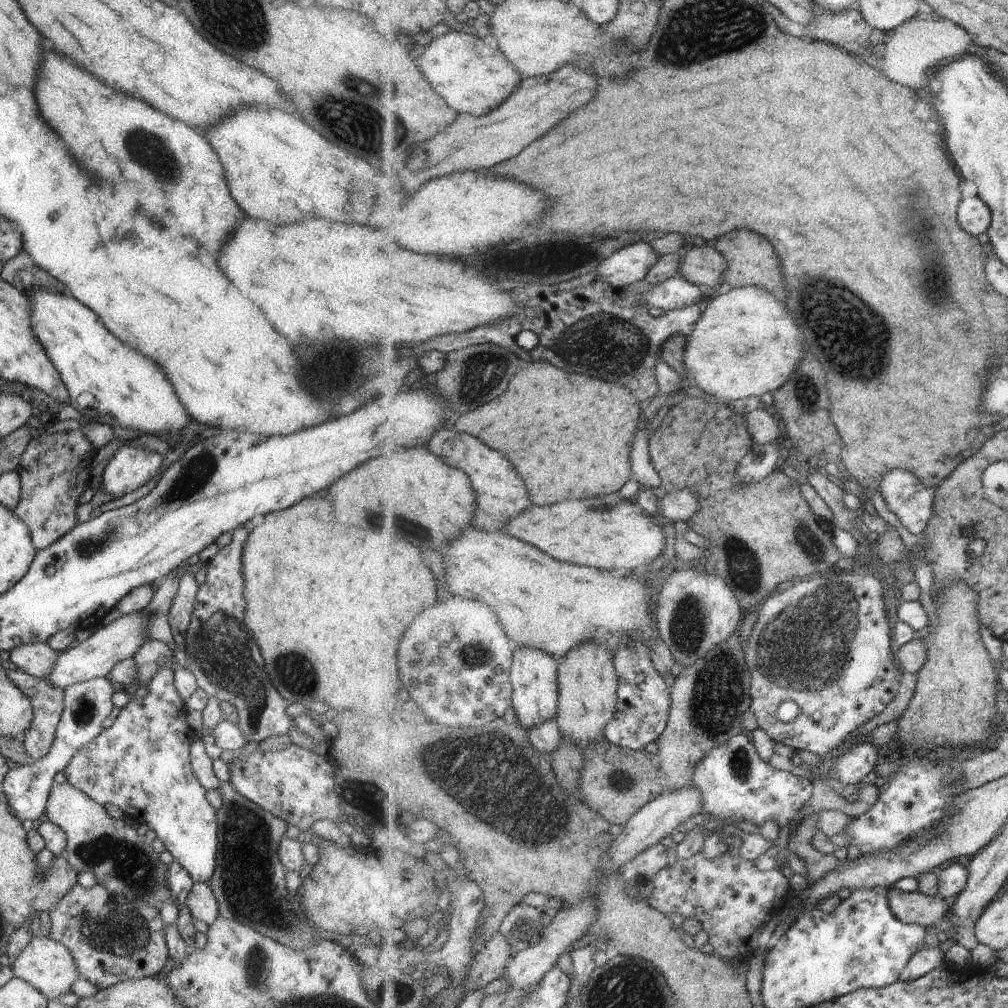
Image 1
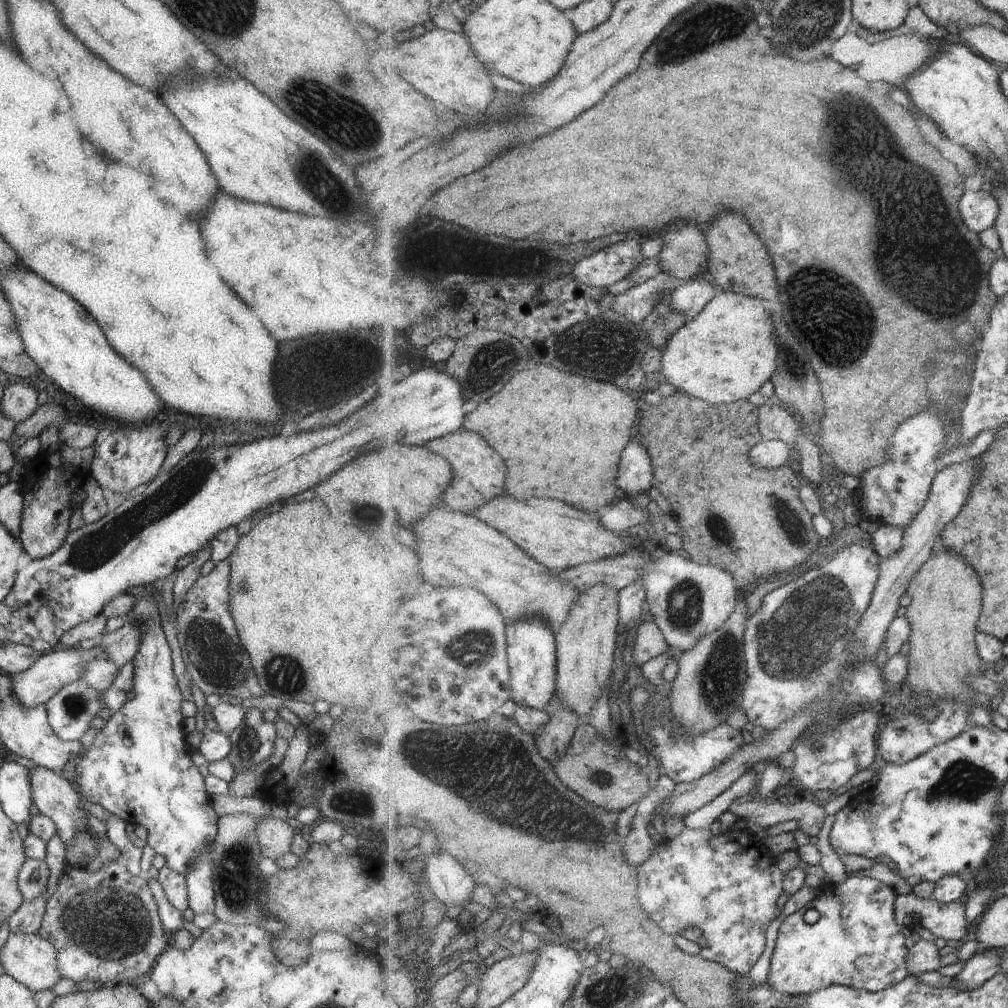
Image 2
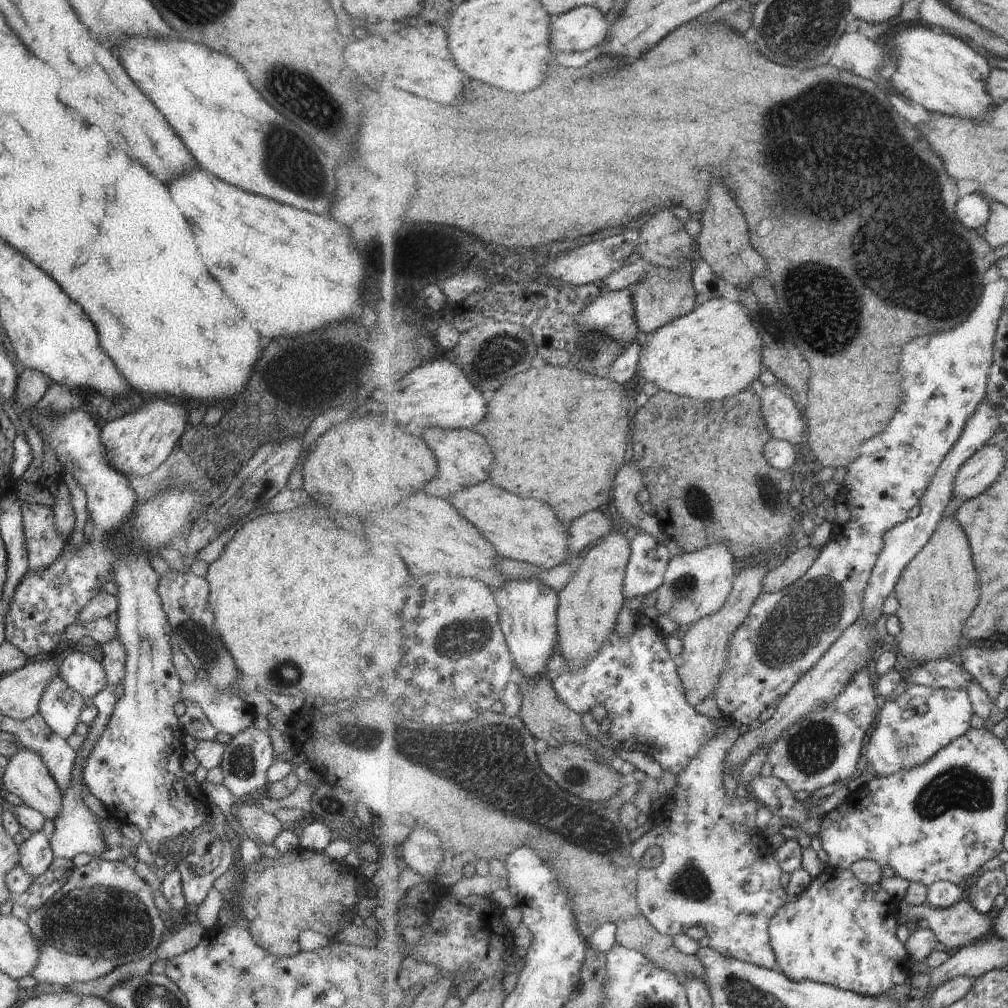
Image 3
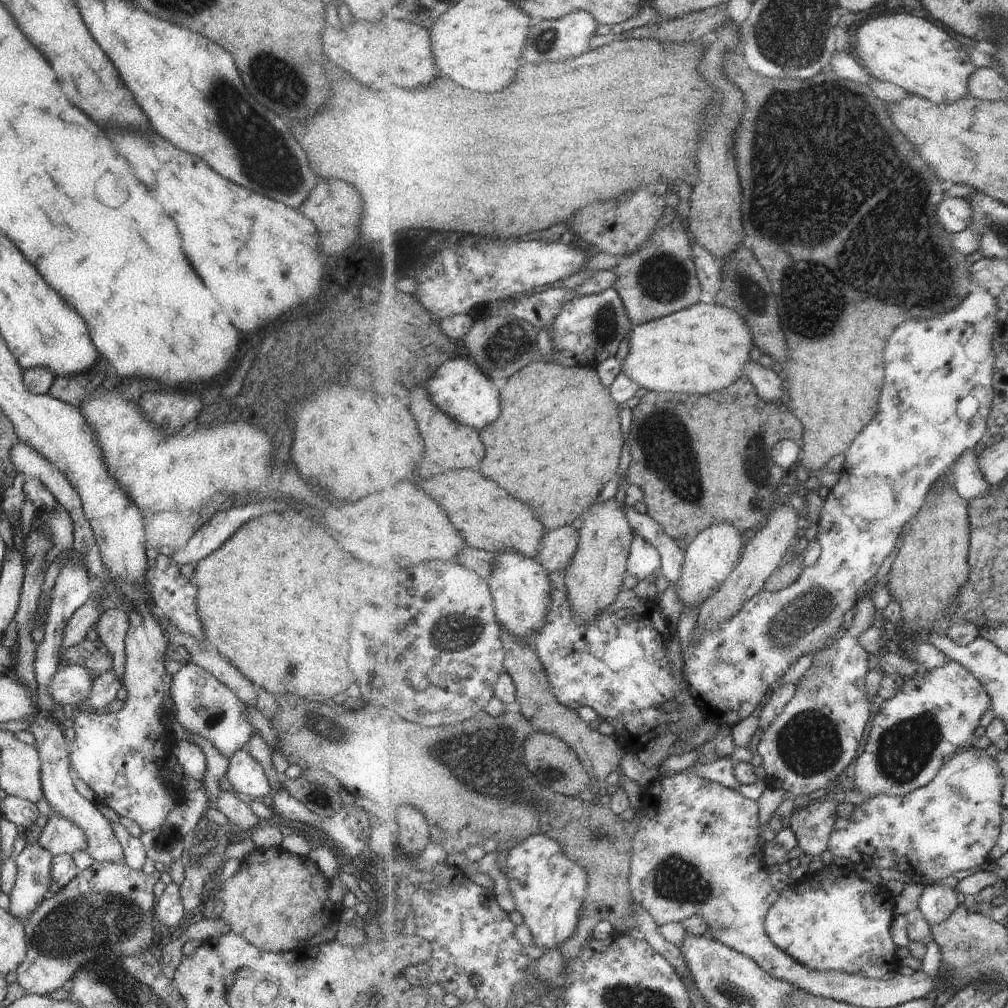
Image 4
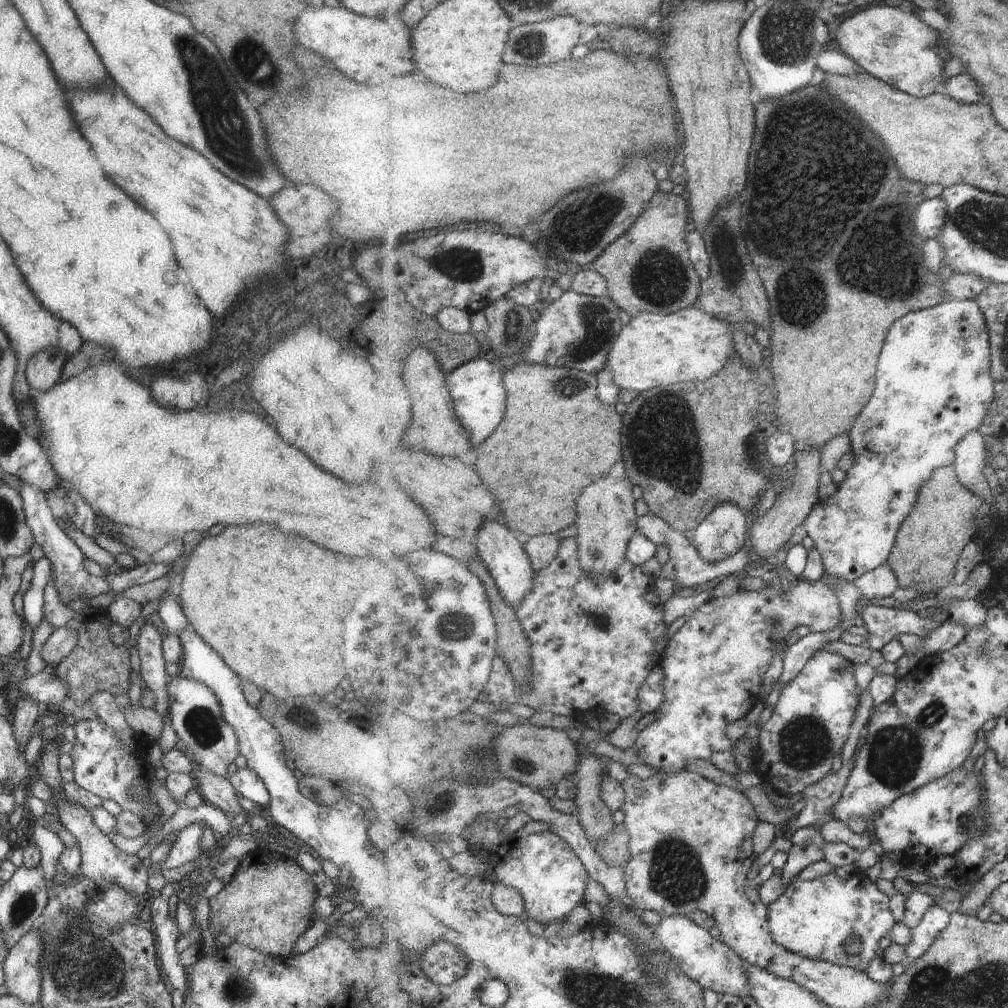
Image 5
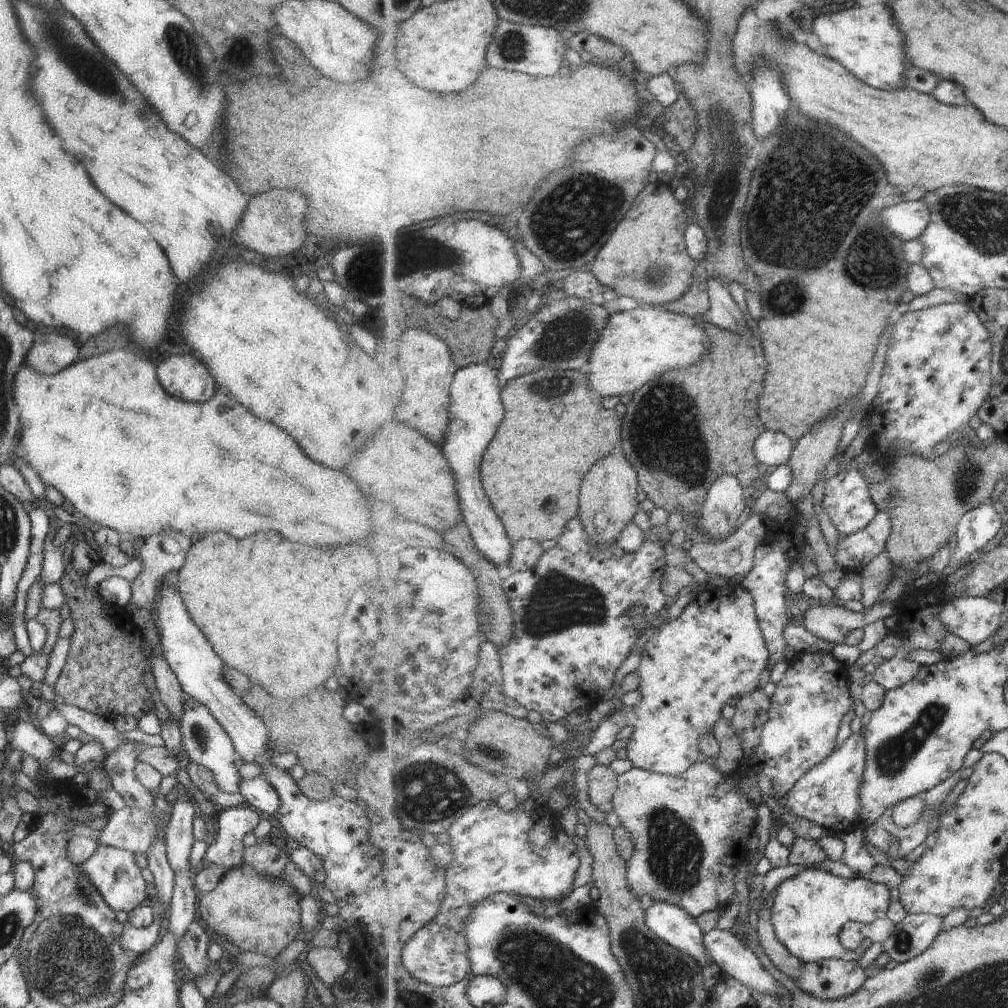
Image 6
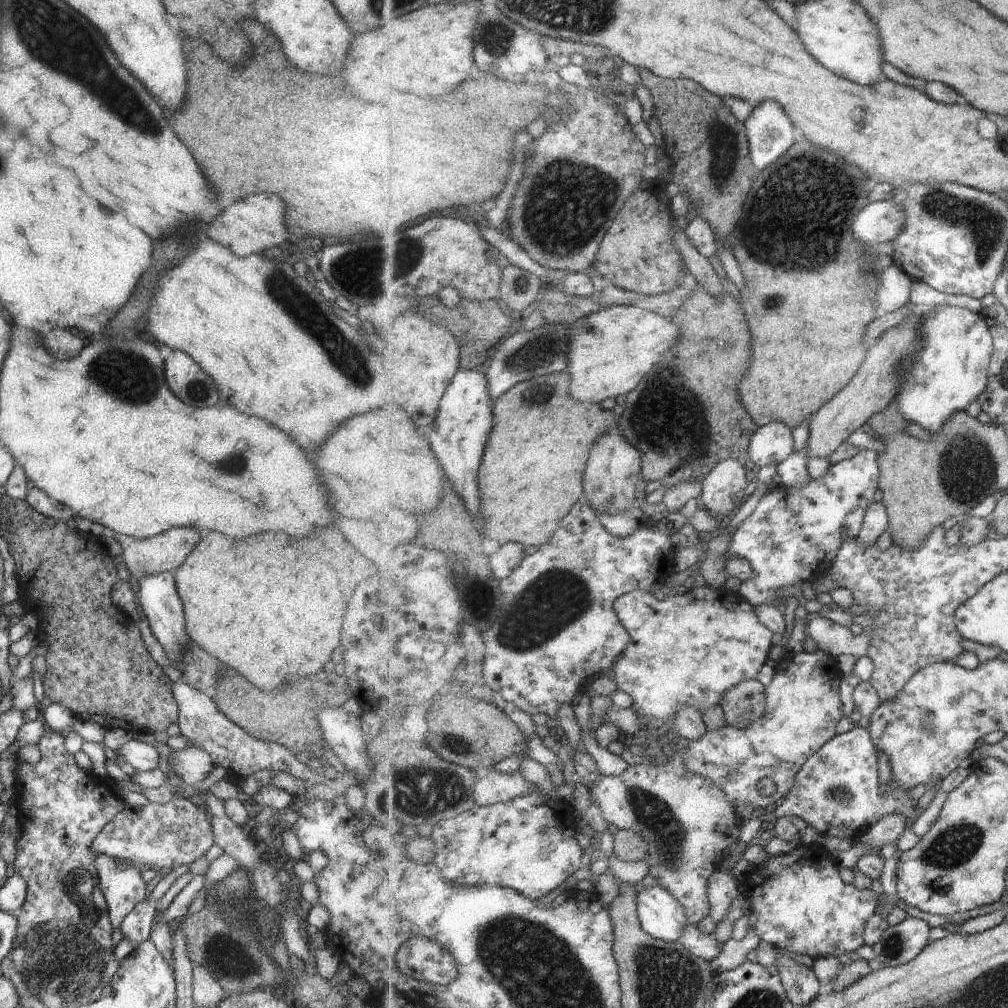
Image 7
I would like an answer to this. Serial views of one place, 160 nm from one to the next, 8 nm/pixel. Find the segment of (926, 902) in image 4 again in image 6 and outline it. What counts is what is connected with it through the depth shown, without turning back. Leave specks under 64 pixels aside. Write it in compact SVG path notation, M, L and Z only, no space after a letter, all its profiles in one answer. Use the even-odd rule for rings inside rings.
M908 913L896 924L895 932L883 943L885 950L897 963L904 963L923 954L934 942L939 933L944 930L944 919L929 913Z

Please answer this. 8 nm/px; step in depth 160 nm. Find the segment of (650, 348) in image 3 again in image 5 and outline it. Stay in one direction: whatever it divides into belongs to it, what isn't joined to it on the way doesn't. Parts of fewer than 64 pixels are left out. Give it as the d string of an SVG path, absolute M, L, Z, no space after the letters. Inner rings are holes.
M697 305L678 310L671 314L655 314L644 312L631 318L629 324L623 327L622 334L611 348L609 367L614 374L615 384L629 390L651 390L655 386L675 386L679 383L704 383L717 376L730 360L737 356L734 330L729 322L712 315Z

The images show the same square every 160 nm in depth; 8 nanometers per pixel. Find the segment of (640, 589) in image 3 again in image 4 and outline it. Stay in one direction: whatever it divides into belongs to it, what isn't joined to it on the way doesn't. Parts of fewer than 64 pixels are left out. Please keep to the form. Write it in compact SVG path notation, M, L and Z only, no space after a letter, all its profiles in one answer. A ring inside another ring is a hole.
M636 535L630 550L627 574L638 580L645 580L649 576L661 576L661 556L657 547L643 537Z

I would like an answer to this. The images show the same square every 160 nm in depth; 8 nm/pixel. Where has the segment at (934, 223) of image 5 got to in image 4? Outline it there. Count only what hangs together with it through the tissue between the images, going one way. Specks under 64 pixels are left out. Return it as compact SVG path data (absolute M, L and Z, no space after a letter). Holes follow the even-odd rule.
M948 197L938 207L939 222L950 233L961 232L972 226L974 208L965 197Z

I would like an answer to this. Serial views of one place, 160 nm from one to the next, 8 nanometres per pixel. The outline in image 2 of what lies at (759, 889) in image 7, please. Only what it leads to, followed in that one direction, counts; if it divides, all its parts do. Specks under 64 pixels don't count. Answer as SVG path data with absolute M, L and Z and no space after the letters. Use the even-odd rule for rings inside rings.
M859 874L848 875L841 884L825 885L819 890L819 896L783 919L767 977L770 987L789 996L809 995L833 985L876 993L905 980L910 975L906 959L910 944L907 932L896 920L894 908L897 898L896 891L887 884ZM809 908L820 914L813 924L805 922L805 912Z

